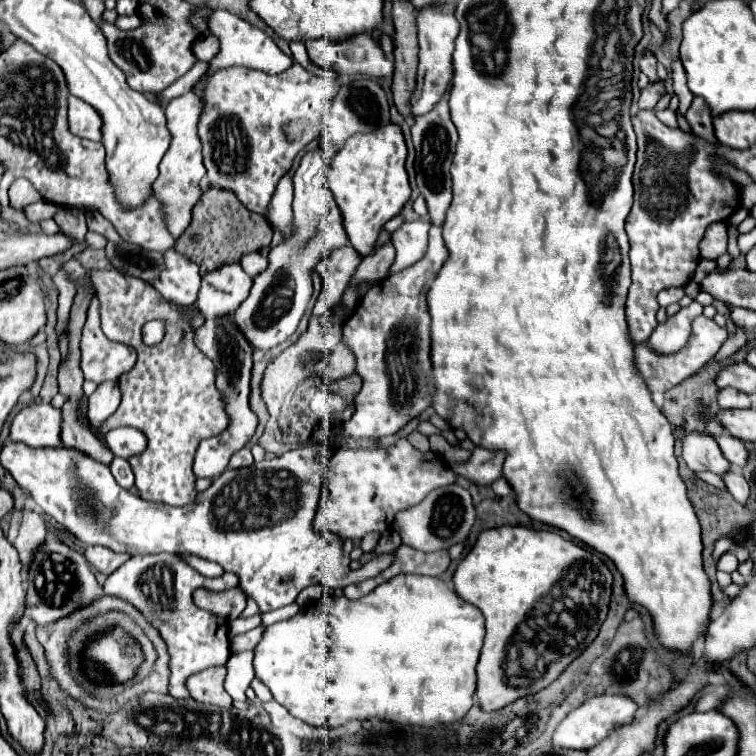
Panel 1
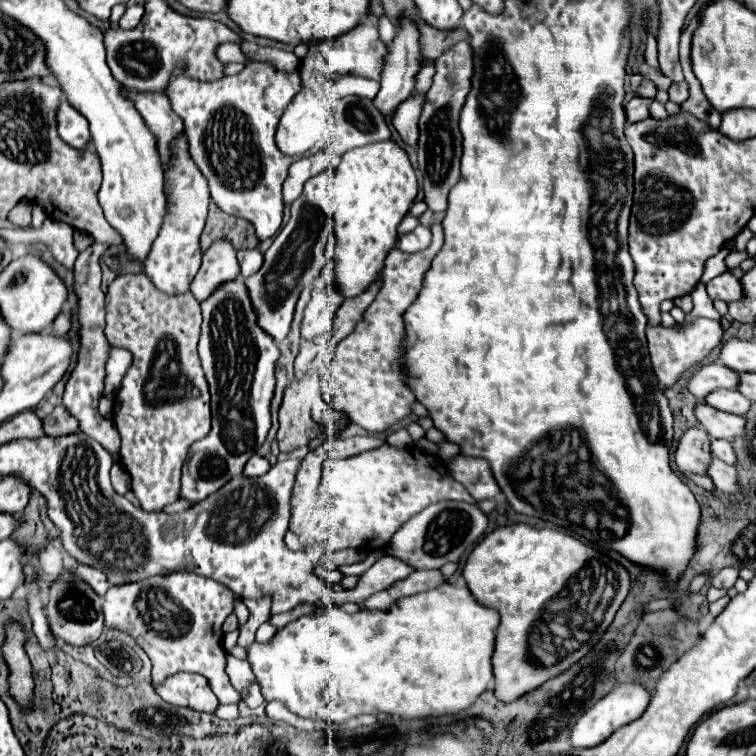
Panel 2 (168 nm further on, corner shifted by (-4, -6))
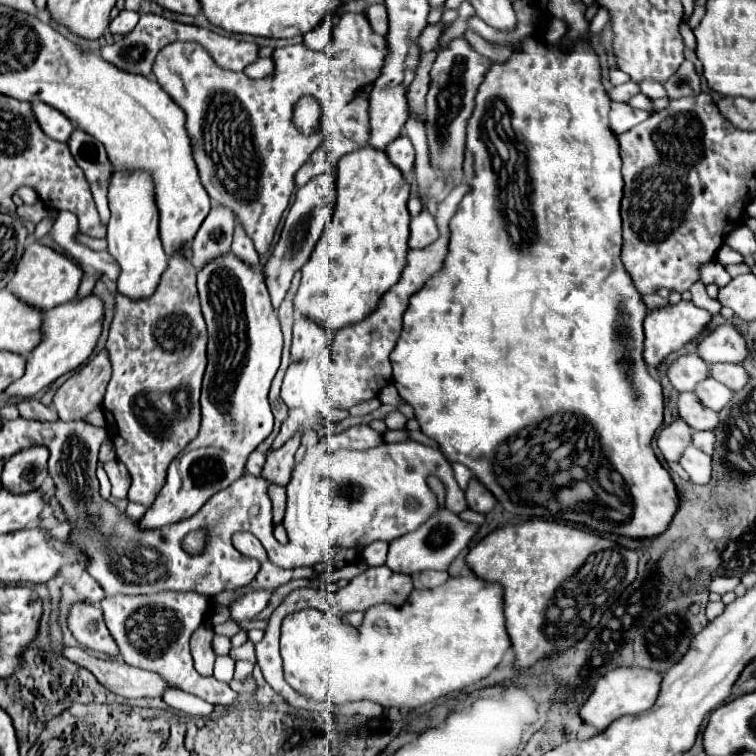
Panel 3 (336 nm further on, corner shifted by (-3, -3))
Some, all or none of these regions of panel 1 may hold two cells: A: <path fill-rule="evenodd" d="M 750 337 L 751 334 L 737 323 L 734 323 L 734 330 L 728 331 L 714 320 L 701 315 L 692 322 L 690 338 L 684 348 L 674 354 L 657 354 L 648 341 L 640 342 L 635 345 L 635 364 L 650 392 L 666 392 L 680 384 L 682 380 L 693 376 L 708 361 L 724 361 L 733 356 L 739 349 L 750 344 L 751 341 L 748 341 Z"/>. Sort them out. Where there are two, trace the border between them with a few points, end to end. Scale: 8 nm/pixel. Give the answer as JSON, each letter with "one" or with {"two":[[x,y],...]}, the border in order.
{"A":{"two":[[729,331],[727,338],[713,359]]}}

